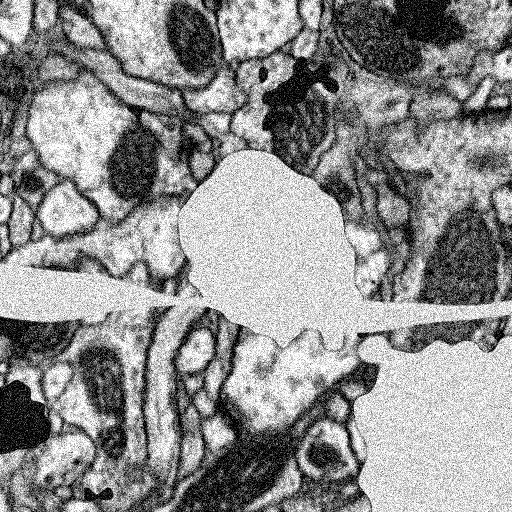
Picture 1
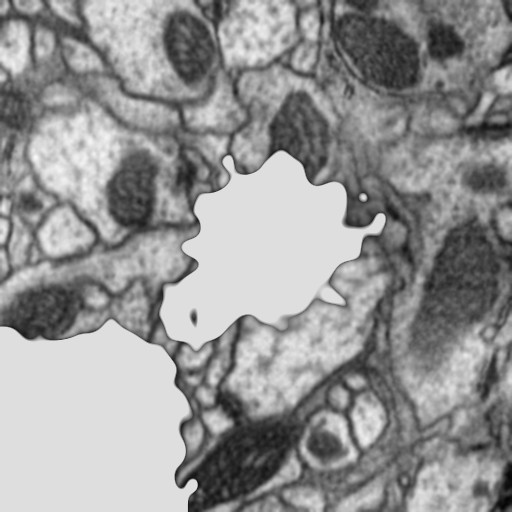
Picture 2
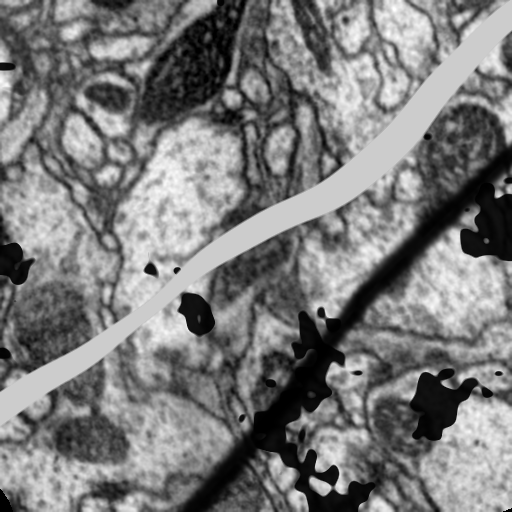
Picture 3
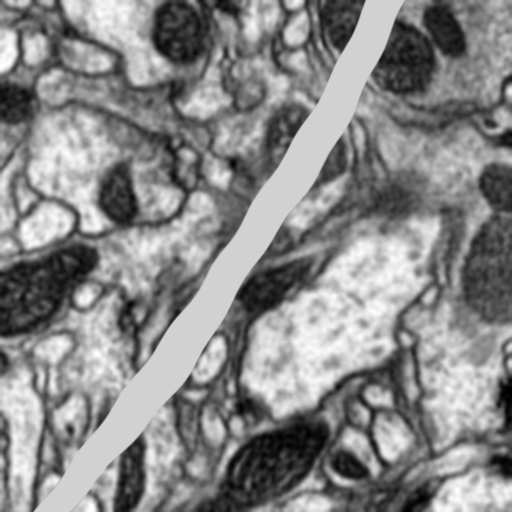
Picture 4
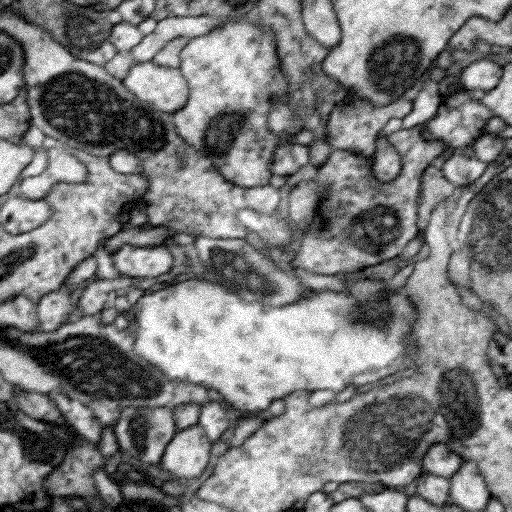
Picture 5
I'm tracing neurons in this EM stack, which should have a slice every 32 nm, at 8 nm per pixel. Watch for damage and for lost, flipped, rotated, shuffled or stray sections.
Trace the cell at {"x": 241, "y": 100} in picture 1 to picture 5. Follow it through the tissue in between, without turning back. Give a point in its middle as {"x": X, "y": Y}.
{"x": 352, "y": 125}

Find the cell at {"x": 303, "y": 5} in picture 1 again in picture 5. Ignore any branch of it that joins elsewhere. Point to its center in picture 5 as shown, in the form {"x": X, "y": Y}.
{"x": 460, "y": 171}

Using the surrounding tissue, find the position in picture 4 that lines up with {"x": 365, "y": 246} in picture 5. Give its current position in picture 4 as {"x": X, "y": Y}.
{"x": 328, "y": 172}

